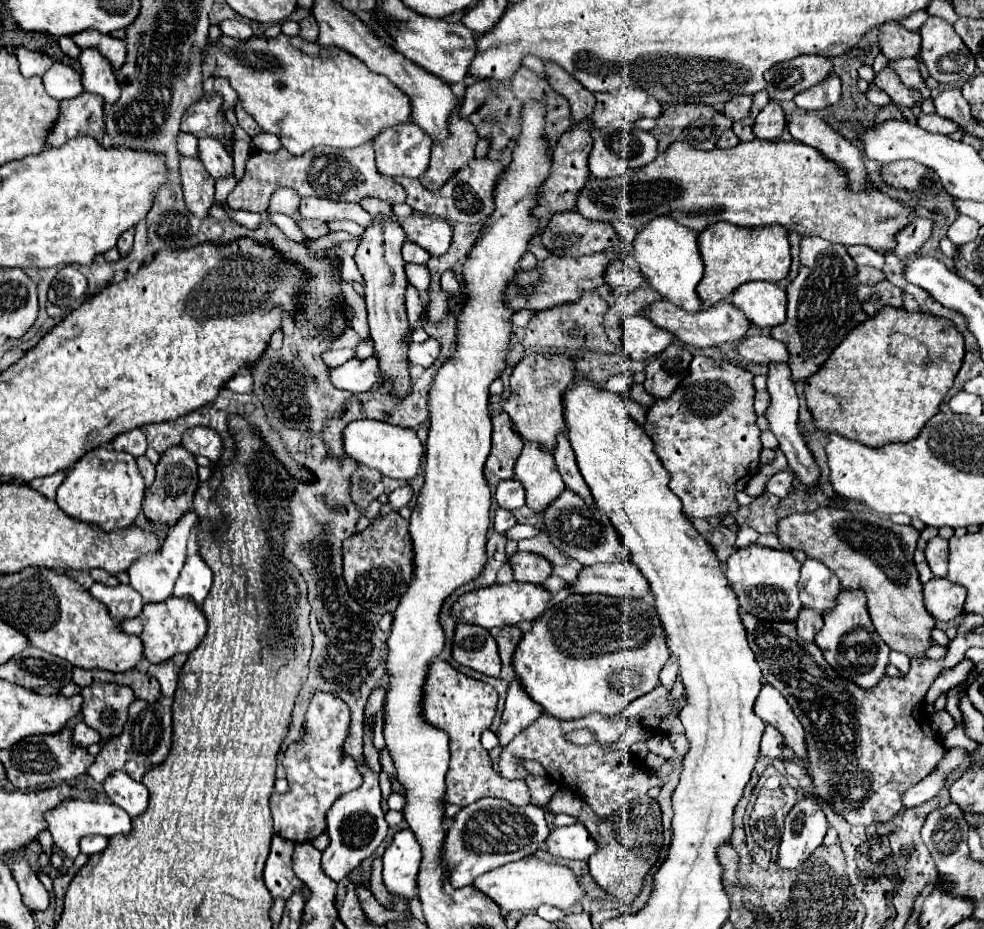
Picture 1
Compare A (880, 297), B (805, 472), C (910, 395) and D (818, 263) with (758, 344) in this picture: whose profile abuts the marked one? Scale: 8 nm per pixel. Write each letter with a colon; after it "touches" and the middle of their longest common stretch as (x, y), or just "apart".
A: apart
B: touches (776, 361)
C: apart
D: touches (783, 343)

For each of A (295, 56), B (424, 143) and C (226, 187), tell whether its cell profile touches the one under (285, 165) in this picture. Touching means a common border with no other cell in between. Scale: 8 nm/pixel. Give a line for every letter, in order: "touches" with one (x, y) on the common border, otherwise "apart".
A: touches (324, 145)
B: touches (376, 165)
C: touches (230, 191)

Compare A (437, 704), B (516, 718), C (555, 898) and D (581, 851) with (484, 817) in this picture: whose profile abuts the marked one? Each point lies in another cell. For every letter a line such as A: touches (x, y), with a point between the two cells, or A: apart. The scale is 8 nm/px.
A: touches (499, 799)
B: apart
C: touches (499, 866)
D: touches (547, 837)

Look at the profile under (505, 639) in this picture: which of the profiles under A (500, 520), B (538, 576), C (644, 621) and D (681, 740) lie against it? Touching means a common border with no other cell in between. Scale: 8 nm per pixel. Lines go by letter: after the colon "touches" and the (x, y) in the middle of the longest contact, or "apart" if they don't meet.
A: apart
B: apart
C: touches (515, 649)
D: apart

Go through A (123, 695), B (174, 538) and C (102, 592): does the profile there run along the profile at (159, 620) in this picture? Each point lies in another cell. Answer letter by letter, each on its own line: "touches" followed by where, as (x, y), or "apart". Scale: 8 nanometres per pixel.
A: apart
B: touches (160, 601)
C: touches (135, 616)

